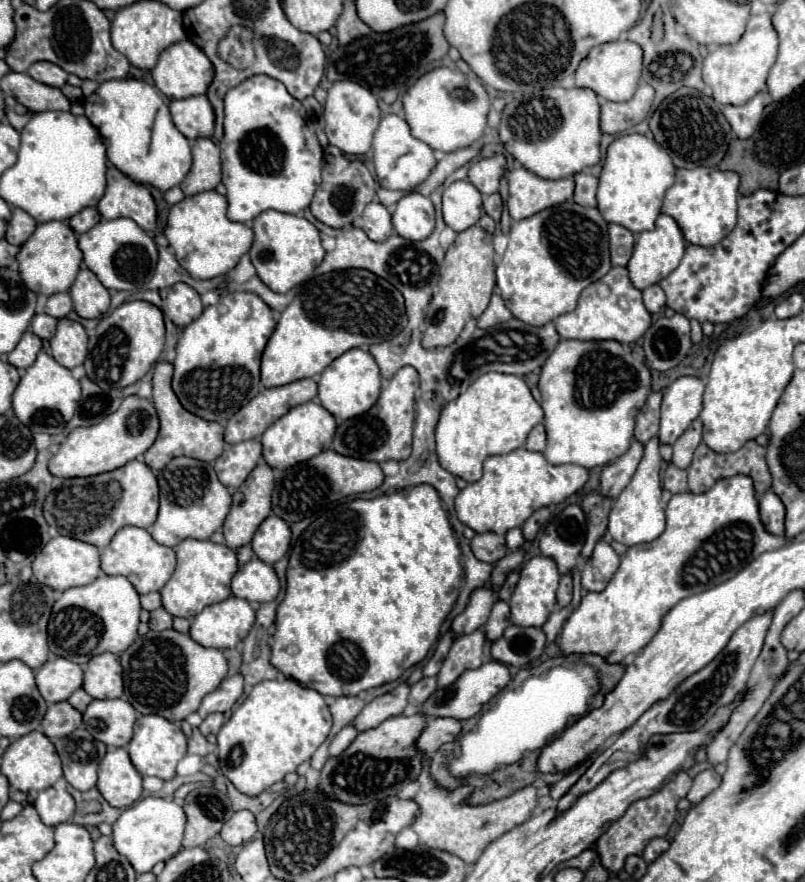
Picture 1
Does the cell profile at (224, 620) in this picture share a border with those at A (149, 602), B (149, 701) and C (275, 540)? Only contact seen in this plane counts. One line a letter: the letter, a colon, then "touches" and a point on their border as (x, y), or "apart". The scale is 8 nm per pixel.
A: apart
B: touches (205, 646)
C: apart

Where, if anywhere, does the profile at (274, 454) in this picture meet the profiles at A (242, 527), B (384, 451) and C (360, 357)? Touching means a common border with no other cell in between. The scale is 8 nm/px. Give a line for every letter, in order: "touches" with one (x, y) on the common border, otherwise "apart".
A: touches (268, 464)
B: touches (333, 434)
C: touches (326, 409)

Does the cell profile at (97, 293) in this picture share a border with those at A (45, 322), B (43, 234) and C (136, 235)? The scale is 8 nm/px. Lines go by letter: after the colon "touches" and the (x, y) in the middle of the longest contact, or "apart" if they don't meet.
A: apart
B: touches (75, 278)
C: touches (97, 278)

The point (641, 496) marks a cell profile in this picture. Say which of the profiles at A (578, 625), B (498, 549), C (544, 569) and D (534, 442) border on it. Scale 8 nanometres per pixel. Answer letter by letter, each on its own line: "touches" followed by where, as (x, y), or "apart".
A: touches (646, 542)
B: apart
C: apart
D: apart

